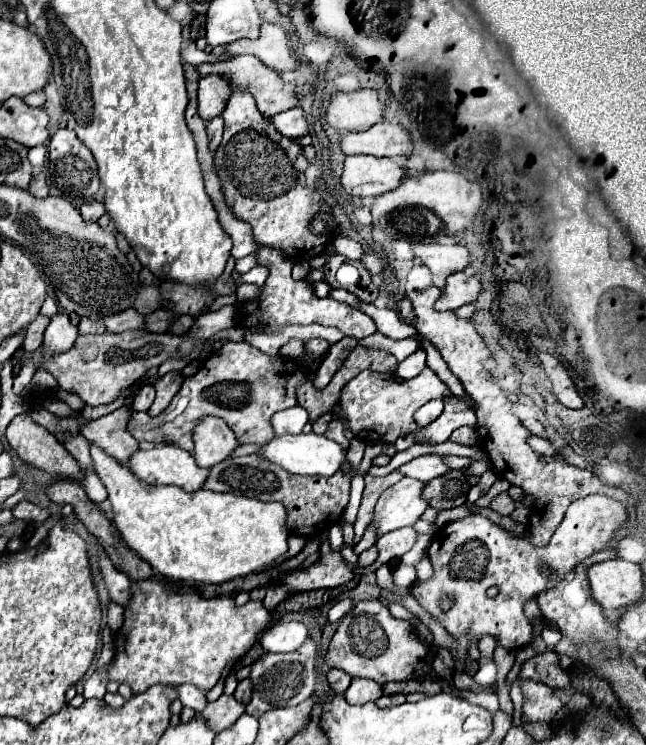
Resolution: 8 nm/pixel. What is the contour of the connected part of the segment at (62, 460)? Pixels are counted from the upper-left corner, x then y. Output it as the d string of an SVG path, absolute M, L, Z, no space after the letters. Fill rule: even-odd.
M20 413L10 421L6 437L18 457L32 467L44 469L50 475L82 481L82 473L74 457L66 453L64 445L48 429L34 423L28 413Z

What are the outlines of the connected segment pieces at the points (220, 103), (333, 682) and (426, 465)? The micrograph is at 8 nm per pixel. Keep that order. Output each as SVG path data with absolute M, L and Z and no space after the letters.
M210 75L200 79L200 89L198 89L198 113L204 121L214 119L220 115L232 95L230 85L218 75Z
M330 669L330 671L328 671L328 685L330 685L330 689L332 689L334 693L338 693L338 695L342 695L342 693L348 689L350 681L352 681L352 677L346 675L344 671L338 671L338 669Z
M424 455L424 457L416 457L410 463L398 467L398 471L404 477L412 477L418 481L430 481L434 477L440 477L442 473L450 471L440 455Z

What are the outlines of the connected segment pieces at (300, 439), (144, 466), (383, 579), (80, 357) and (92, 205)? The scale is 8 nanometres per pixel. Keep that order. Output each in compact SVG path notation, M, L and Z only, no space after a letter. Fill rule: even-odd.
M298 433L298 435L282 435L282 437L274 437L270 443L262 445L258 449L258 455L274 465L280 465L282 469L286 469L292 475L334 475L344 463L346 463L346 451L330 441L324 435L316 435L316 433Z
M160 445L150 451L134 453L134 457L130 459L130 469L146 485L174 485L188 493L200 491L210 475L210 469L200 469L190 453L186 453L182 449L174 449L174 445Z
M382 565L382 567L376 571L376 575L378 575L378 585L380 585L382 589L390 589L390 591L394 591L394 593L398 593L398 595L402 595L402 597L410 595L410 589L404 589L404 587L394 585L394 581L392 581L392 573L390 573L388 565Z
M134 329L120 335L78 335L72 349L64 353L48 355L42 353L42 349L36 349L34 353L30 353L30 359L36 369L42 365L50 375L54 375L64 391L76 393L90 407L98 407L116 401L148 369L158 367L166 359L186 357L196 345L204 345L202 357L206 357L210 351L210 345L206 341L192 341L188 335L154 335L146 333L144 329Z
M86 201L80 207L80 213L82 213L84 221L98 221L104 215L104 203L100 203L100 201Z

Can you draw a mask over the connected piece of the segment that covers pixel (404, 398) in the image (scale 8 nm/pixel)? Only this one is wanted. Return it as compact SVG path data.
M428 367L414 379L408 379L402 383L396 383L394 379L390 379L390 375L366 369L342 387L340 405L344 409L344 417L348 419L352 433L356 437L366 435L366 439L360 439L360 441L368 445L376 445L388 439L388 435L390 435L390 443L394 443L398 437L412 433L416 429L416 423L412 419L414 411L418 411L424 403L432 399L444 399L448 395L450 395L448 387Z

